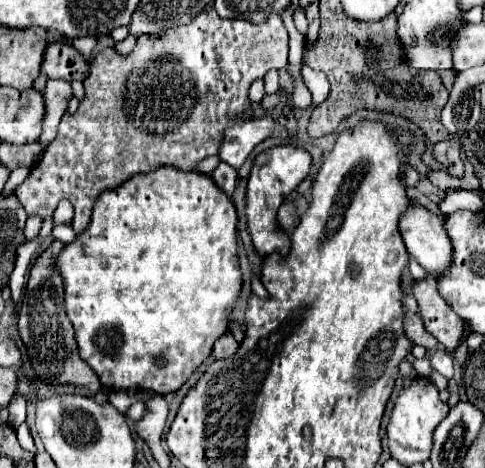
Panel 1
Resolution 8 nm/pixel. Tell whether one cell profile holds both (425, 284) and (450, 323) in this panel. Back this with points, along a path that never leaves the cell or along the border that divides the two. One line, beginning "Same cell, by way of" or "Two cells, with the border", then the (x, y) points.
Same cell, by way of (438, 306)

